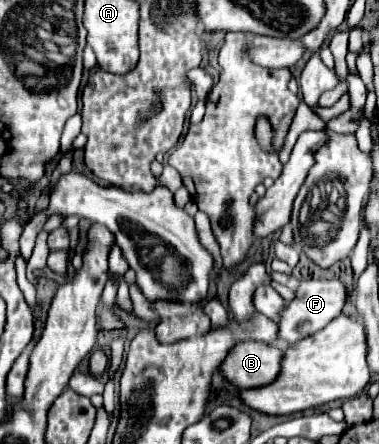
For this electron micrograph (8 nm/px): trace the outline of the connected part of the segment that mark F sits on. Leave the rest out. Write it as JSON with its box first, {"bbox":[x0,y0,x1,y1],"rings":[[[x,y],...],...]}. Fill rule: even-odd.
{"bbox":[277,281,347,345],"rings":[[[301,281],[299,287],[295,289],[295,299],[287,301],[285,309],[279,313],[277,339],[293,345],[303,337],[309,337],[315,331],[323,329],[331,319],[335,319],[341,313],[345,305],[345,297],[347,291],[339,281]]]}

